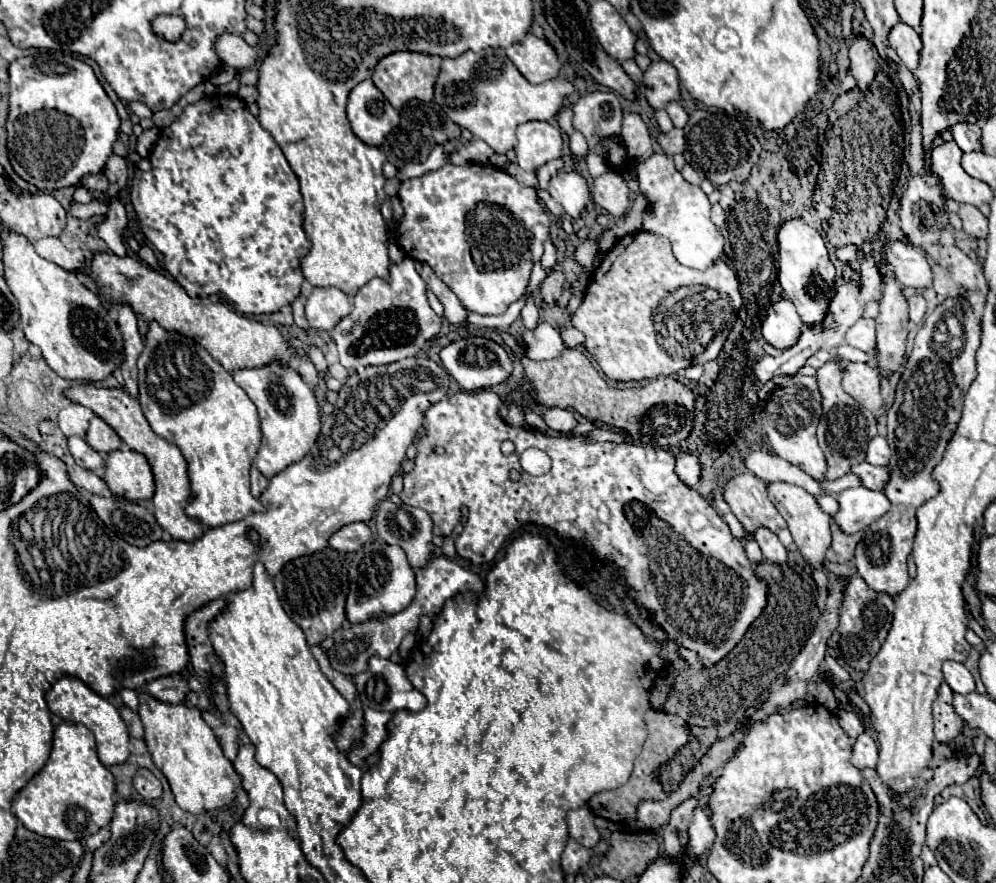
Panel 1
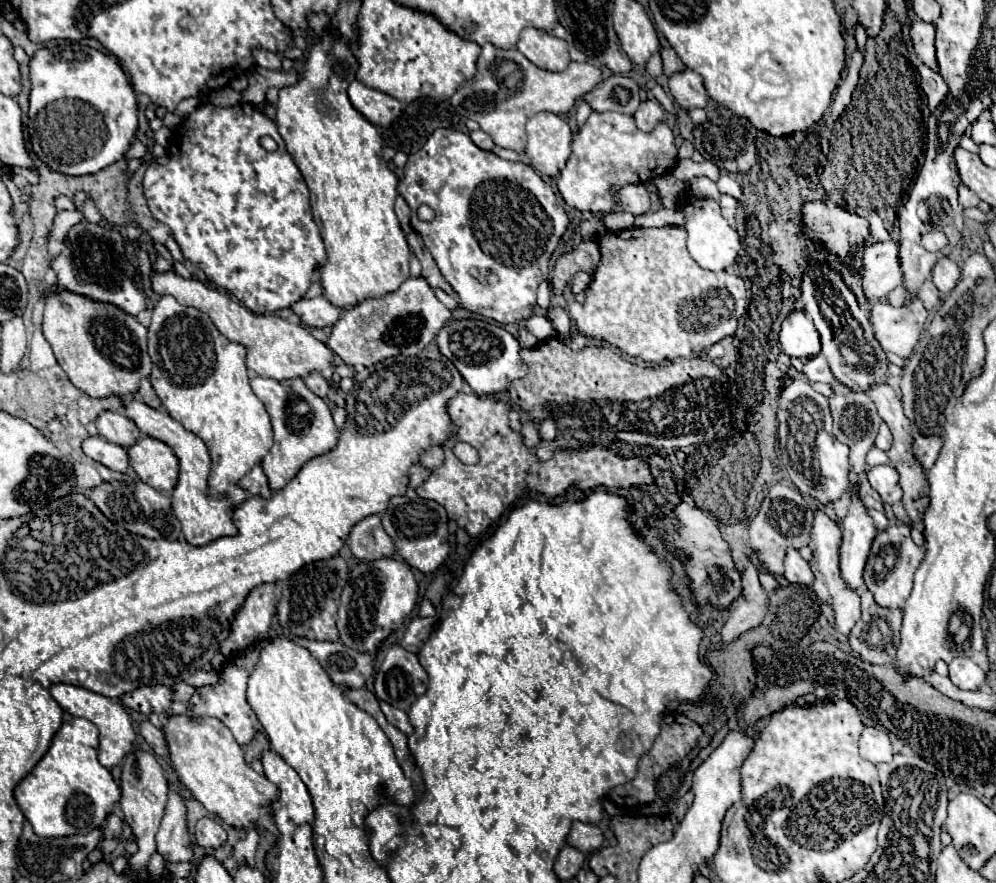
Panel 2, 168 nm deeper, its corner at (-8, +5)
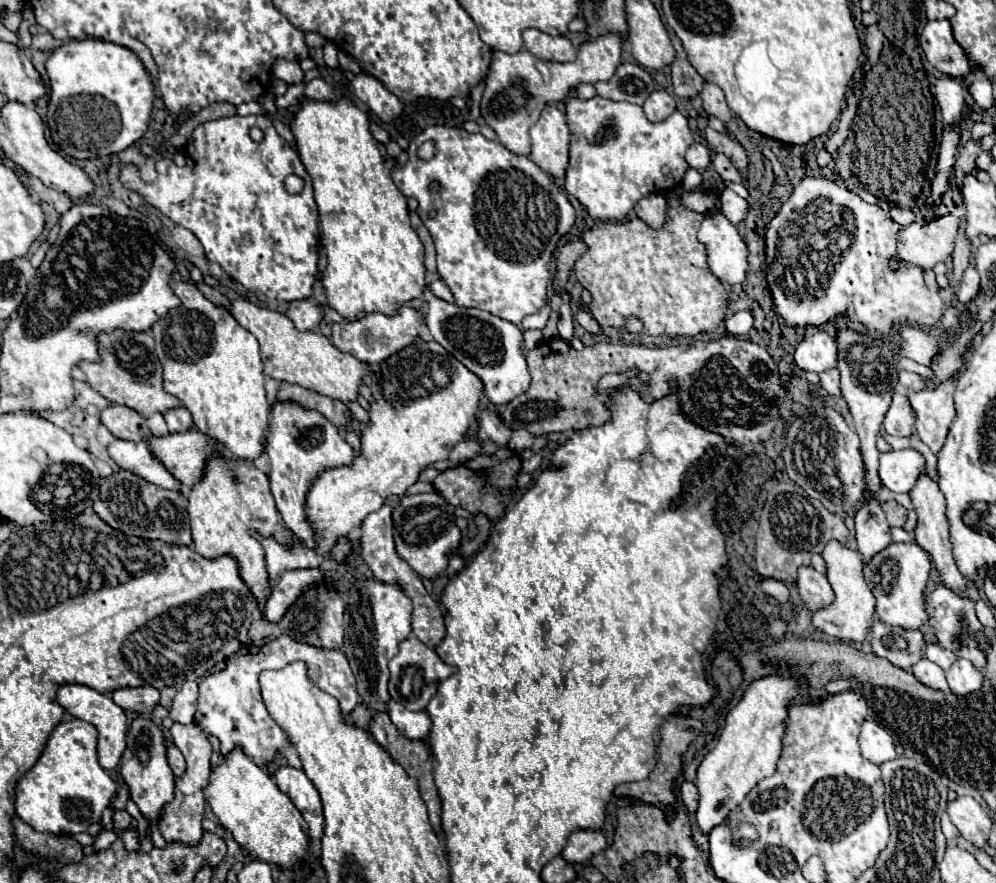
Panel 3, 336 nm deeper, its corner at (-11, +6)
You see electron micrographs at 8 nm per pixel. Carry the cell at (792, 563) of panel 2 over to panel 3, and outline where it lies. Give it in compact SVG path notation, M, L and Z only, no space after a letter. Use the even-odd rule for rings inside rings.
M799 568L799 578L797 578L797 588L801 594L801 600L805 606L815 612L821 610L823 606L829 606L835 600L835 592L831 590L831 584L825 574L819 574L813 568Z

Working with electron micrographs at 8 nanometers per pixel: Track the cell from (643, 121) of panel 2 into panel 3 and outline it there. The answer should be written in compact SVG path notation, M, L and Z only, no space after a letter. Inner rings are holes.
M655 90L647 102L643 104L645 116L651 122L661 122L665 120L669 114L675 112L675 100L667 94L667 90Z

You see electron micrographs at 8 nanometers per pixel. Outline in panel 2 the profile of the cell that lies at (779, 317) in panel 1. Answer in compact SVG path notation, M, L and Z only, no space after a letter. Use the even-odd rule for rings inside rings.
M794 309L782 321L780 343L790 357L814 357L820 353L820 335L802 309Z

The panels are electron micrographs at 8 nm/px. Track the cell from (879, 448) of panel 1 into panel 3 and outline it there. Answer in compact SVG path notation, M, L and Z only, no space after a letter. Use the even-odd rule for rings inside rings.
M895 392L893 402L885 414L883 430L891 436L911 436L915 426L915 412L905 394Z

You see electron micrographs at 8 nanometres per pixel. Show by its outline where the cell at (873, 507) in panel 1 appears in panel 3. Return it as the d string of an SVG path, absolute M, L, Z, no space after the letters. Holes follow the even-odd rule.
M913 448L889 450L881 454L879 478L893 492L909 492L919 474L925 472L925 458Z

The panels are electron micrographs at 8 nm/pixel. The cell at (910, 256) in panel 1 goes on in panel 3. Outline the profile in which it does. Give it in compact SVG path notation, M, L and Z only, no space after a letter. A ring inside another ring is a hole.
M969 266L963 274L961 286L955 290L955 296L961 304L967 304L975 298L975 294L979 294L979 272L973 266Z

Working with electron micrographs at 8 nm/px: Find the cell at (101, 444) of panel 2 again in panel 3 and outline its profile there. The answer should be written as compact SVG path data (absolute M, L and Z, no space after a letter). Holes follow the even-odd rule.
M115 440L109 446L111 458L125 470L141 476L147 482L153 482L165 490L181 490L181 482L157 460L151 452L149 444L143 442L129 442L129 440Z

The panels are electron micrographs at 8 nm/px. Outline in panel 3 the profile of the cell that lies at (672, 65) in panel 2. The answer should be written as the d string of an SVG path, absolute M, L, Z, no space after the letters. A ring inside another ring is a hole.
M669 30L669 36L671 36L671 44L677 52L675 56L675 62L671 64L673 72L671 72L671 82L673 82L673 88L675 88L675 94L677 96L683 96L683 98L693 98L701 92L703 88L703 78L697 74L697 70L691 66L691 62L687 60L687 54L681 46L681 40Z

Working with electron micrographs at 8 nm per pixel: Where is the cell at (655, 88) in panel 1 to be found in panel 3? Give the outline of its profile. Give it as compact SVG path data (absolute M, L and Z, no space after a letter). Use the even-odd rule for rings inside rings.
M705 82L701 98L703 98L703 106L705 106L705 110L707 110L709 116L717 116L723 122L733 120L733 114L729 110L727 102L725 102L725 94L723 94L723 90L717 84Z

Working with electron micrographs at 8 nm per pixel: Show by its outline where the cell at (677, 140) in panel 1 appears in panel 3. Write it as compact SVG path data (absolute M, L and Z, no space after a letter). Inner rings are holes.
M693 144L689 150L687 150L687 164L695 170L699 170L701 174L705 174L705 170L709 168L711 164L711 154L707 150L707 146L703 144Z

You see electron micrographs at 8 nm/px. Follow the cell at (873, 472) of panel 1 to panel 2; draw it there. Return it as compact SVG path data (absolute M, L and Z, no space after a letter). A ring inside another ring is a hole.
M920 435L920 437L914 441L912 452L926 472L934 465L940 447L942 447L942 438L936 435Z

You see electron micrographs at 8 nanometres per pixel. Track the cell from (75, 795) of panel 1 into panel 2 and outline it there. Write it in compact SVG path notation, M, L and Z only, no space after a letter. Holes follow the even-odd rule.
M76 717L60 727L42 761L18 783L14 797L40 837L86 835L100 827L120 801L120 787L98 761L98 727Z

